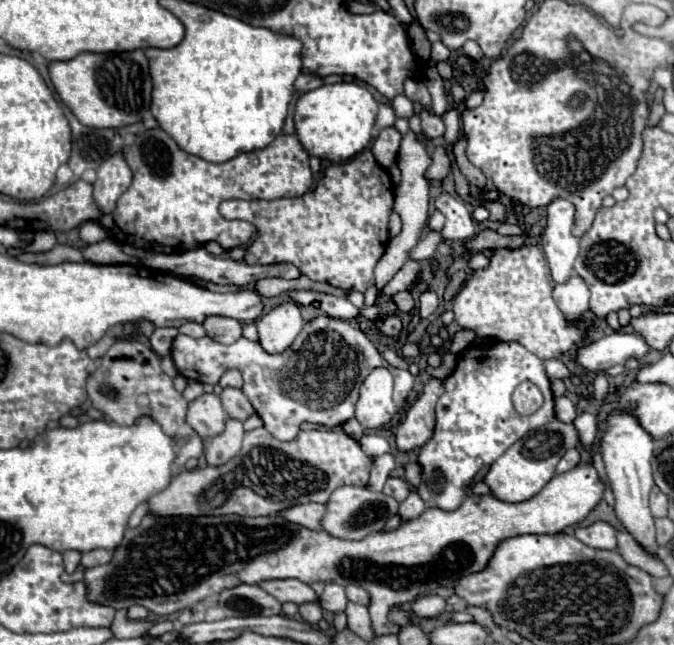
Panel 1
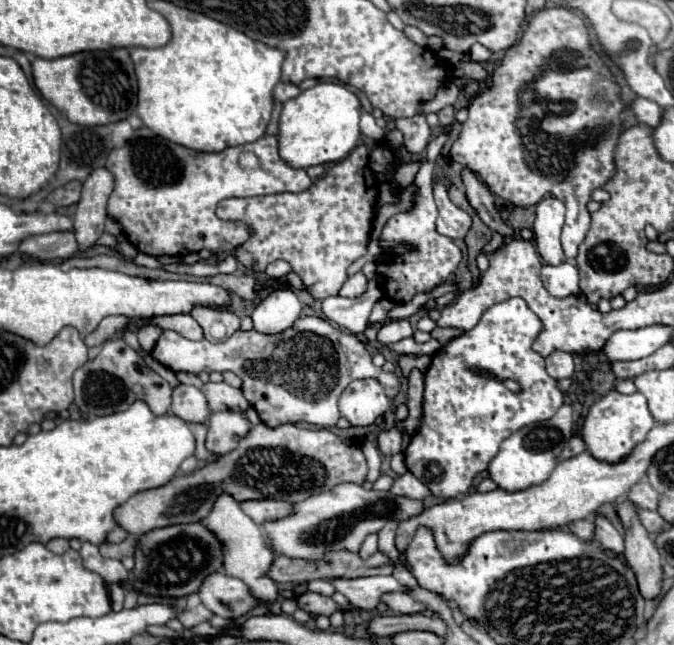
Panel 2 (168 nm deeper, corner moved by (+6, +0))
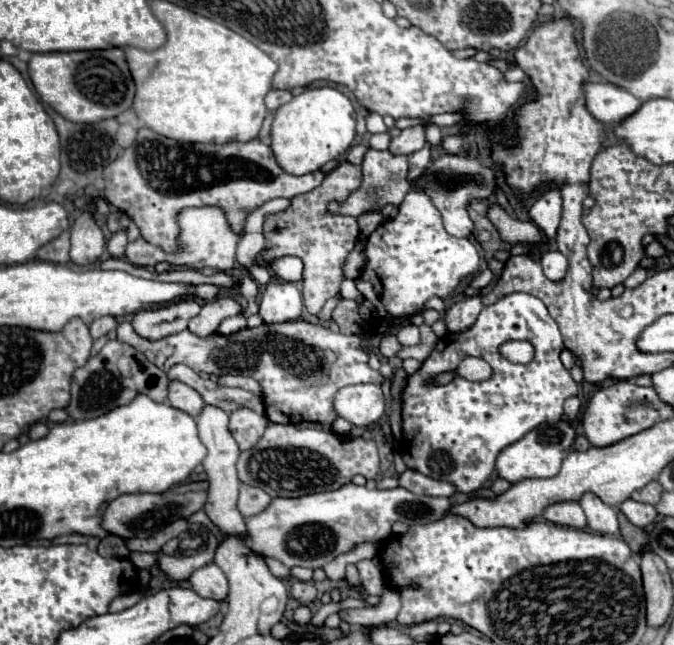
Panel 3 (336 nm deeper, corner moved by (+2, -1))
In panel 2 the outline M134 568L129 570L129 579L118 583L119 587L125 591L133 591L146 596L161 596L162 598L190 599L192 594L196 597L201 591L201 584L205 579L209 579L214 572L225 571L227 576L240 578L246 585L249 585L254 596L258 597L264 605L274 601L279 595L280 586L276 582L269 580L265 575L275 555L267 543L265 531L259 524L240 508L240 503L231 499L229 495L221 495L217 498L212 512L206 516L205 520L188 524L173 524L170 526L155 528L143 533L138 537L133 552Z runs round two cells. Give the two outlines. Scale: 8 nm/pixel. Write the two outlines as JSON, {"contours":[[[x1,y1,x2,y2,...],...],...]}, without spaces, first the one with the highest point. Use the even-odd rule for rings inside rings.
{"contours":[[[221,495,217,498,212,512,203,520,206,528,217,533,225,549,225,559,223,571,227,576,240,578,246,585,249,585,254,596,258,597,264,605,274,601,279,595,280,586,276,582,269,580,265,575,275,555,267,543,265,531,259,524,240,508,240,503,231,499,229,495]],[[200,521,188,524,173,524,143,533,138,537,133,558,134,568,129,570,130,577,118,583,119,587,122,587,125,591,133,591,138,595,145,594,146,596,161,596,162,598,190,599,190,594,196,597,197,593,201,591,201,584,205,583,205,579,209,579,209,576,213,575,214,572,223,571,225,549,217,533,211,532,203,524,203,521]]]}

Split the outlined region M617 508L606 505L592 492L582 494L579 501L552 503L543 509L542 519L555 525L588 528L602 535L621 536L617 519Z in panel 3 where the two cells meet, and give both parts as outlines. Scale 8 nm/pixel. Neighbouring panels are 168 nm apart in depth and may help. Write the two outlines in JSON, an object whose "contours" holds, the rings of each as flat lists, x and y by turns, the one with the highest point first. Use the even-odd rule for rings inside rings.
{"contours":[[[592,492,582,494,579,498,580,507,586,514,587,528,602,535,614,534,621,536,619,522,617,519,617,508,606,505,600,497]],[[577,501,552,503,543,509,541,518,555,525,573,527,574,529,587,528,586,514]]]}

